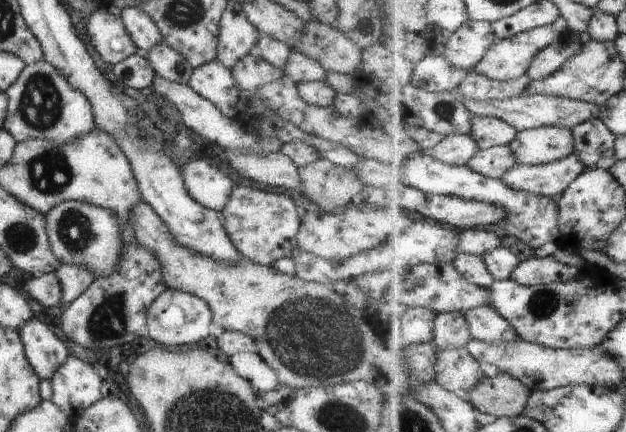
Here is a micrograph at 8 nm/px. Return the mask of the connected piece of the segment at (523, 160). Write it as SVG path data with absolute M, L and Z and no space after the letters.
M559 126L519 131L511 147L520 165L547 165L575 153L575 132Z

